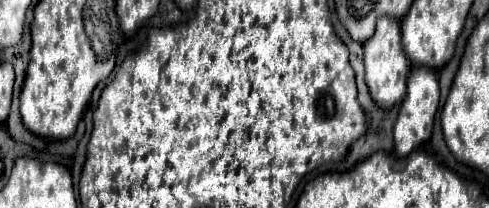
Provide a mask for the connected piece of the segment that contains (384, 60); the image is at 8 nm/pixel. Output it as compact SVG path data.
M392 17L378 19L374 35L370 37L370 41L364 43L364 69L370 95L380 107L390 109L396 101L402 101L402 97L406 95L406 77L410 71L410 61L402 49L398 19Z

